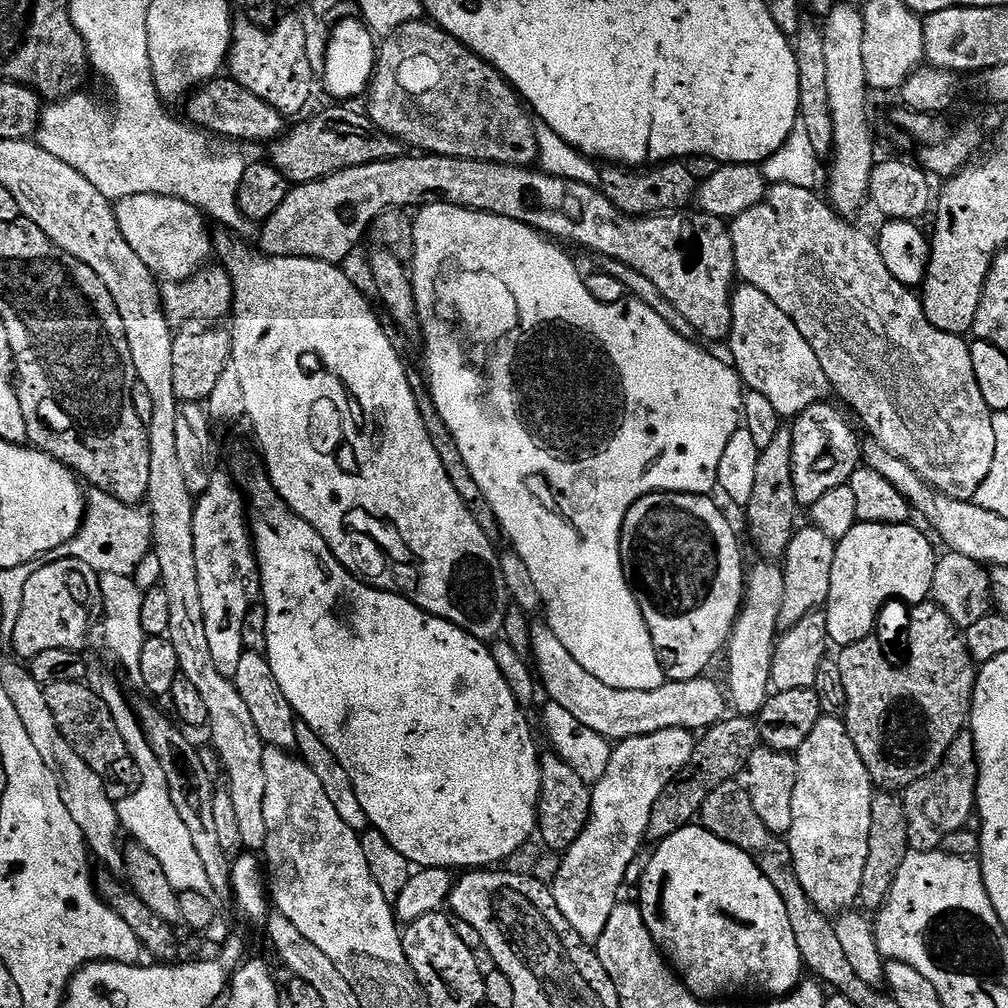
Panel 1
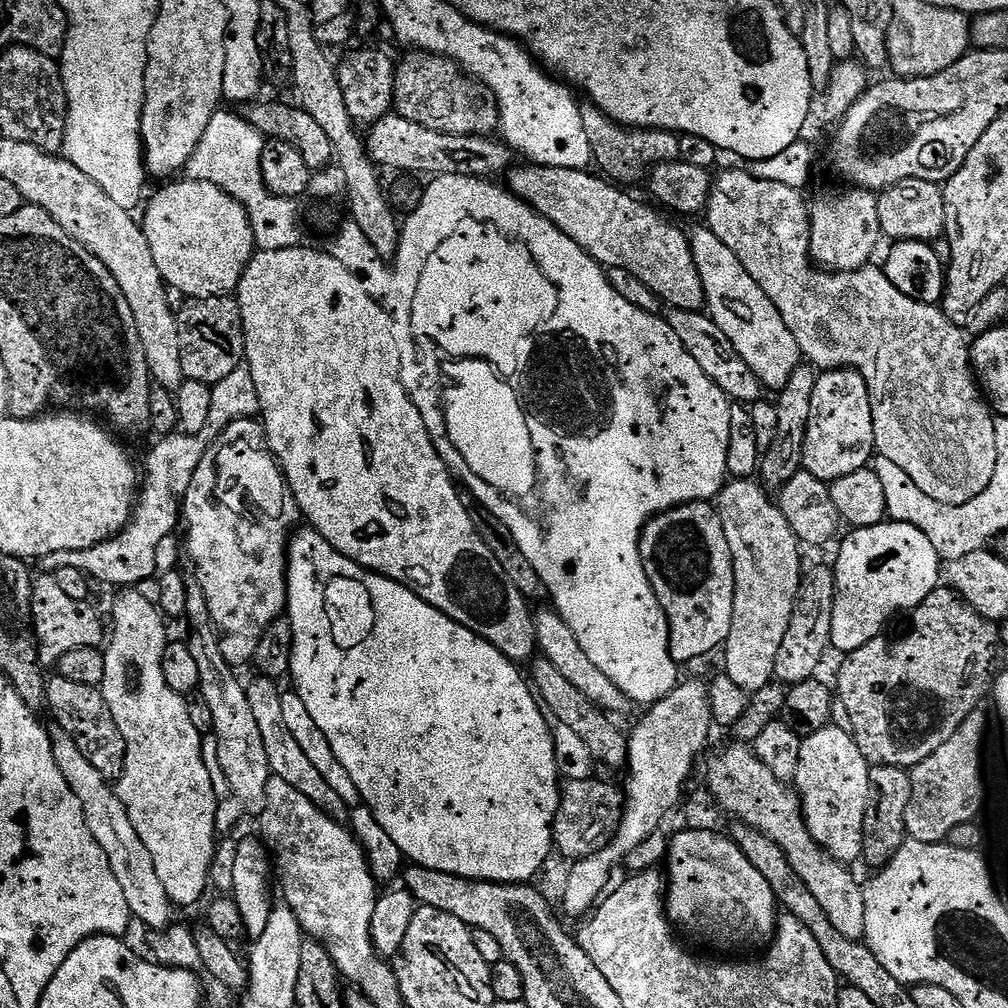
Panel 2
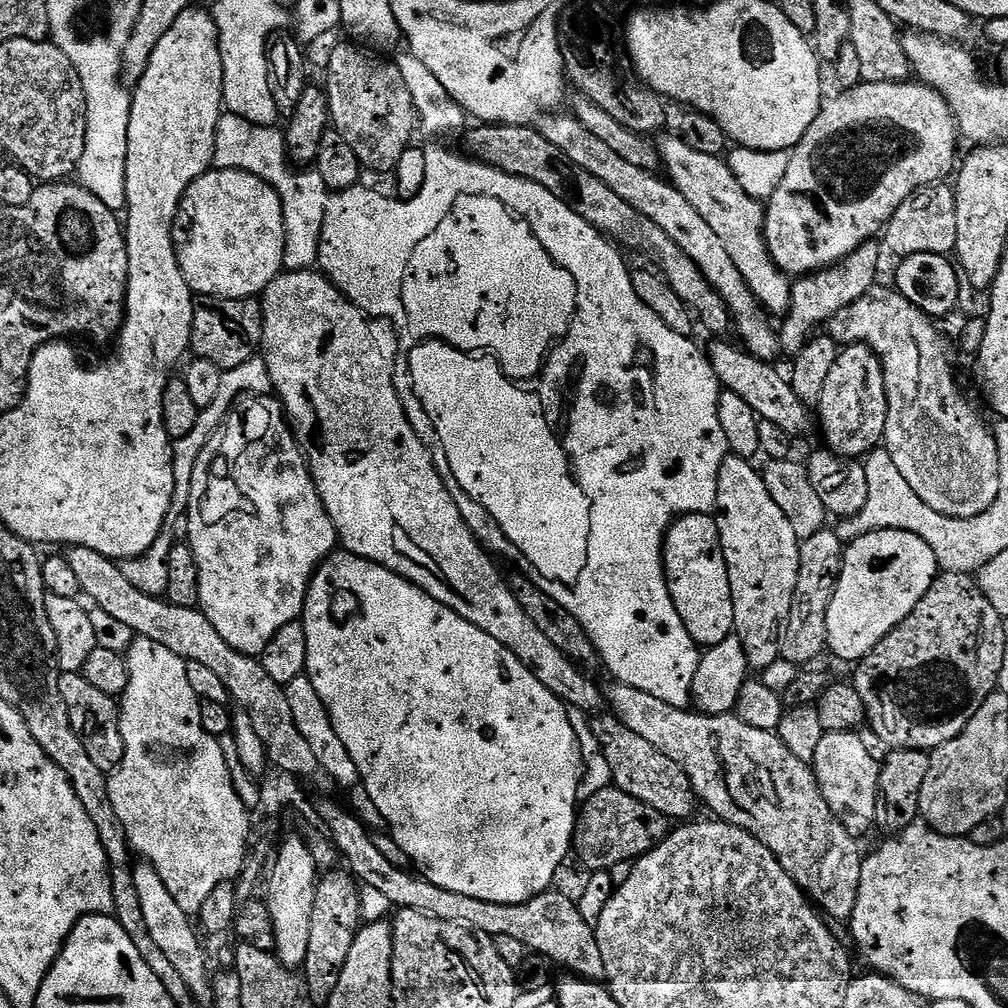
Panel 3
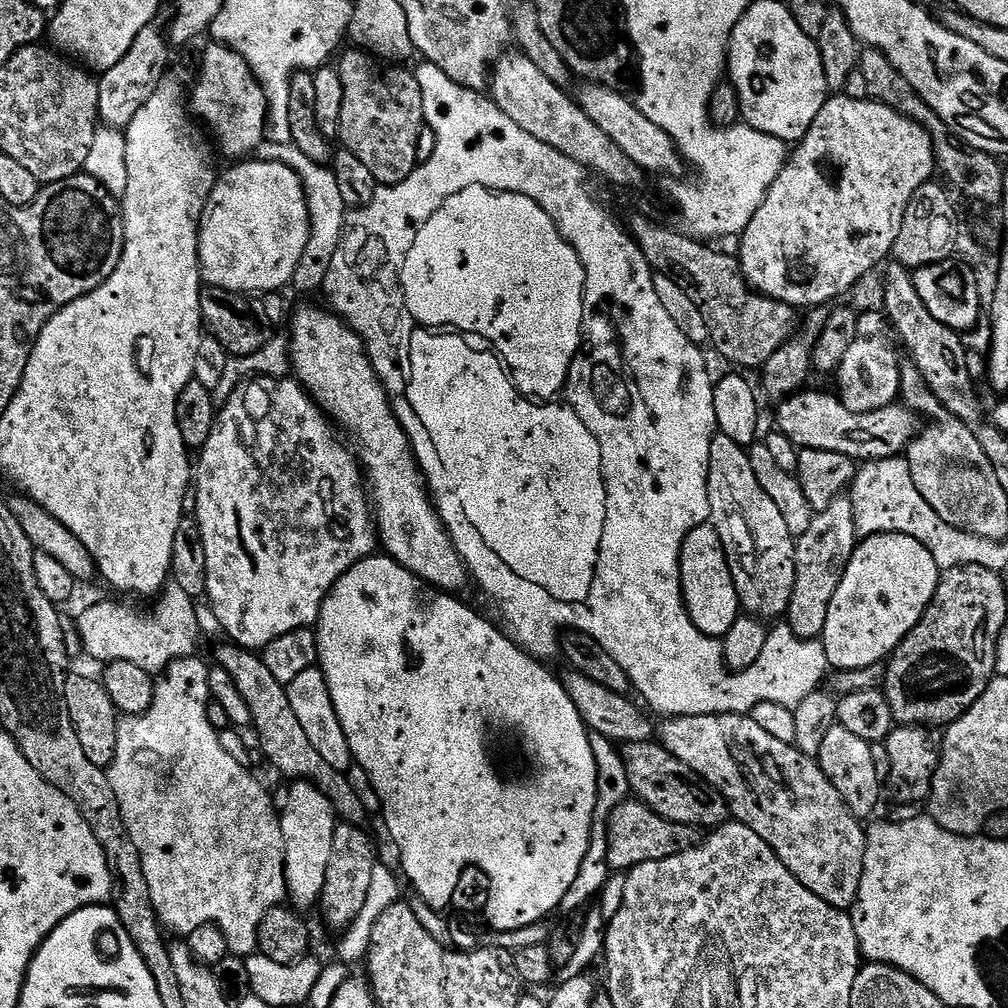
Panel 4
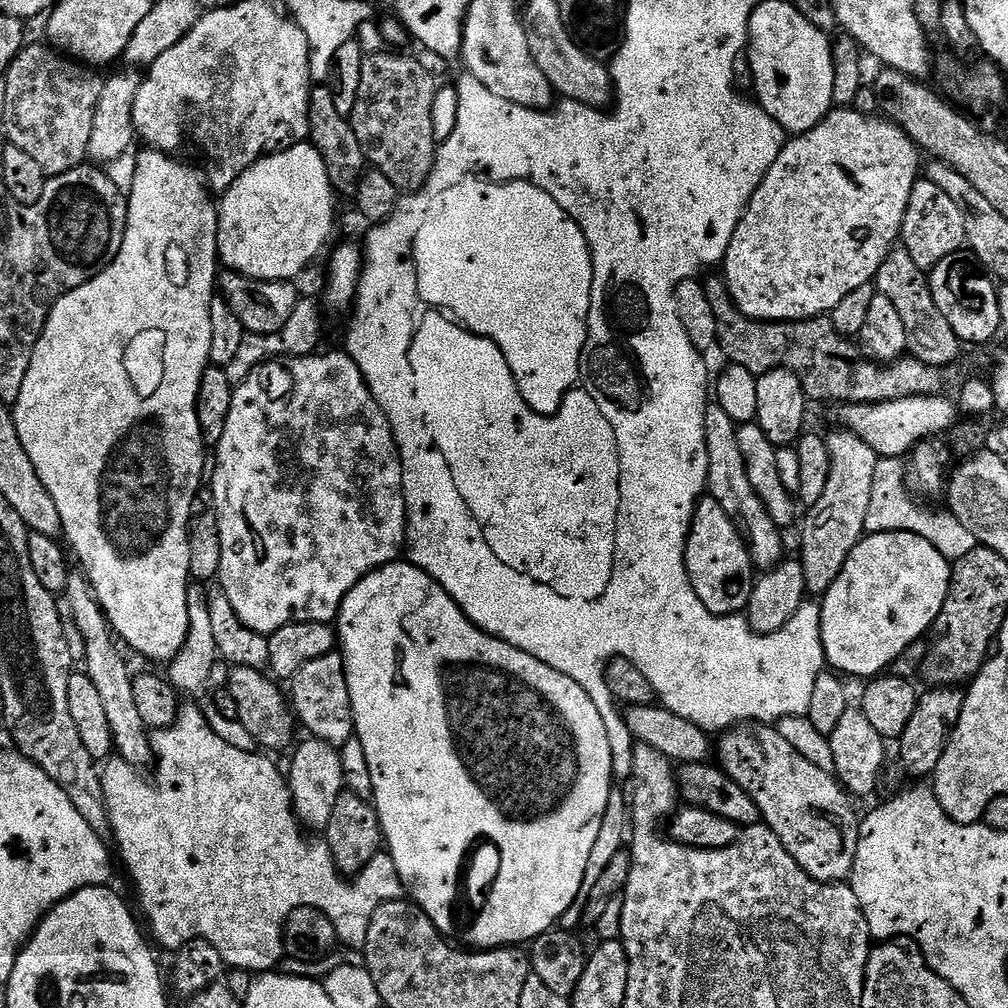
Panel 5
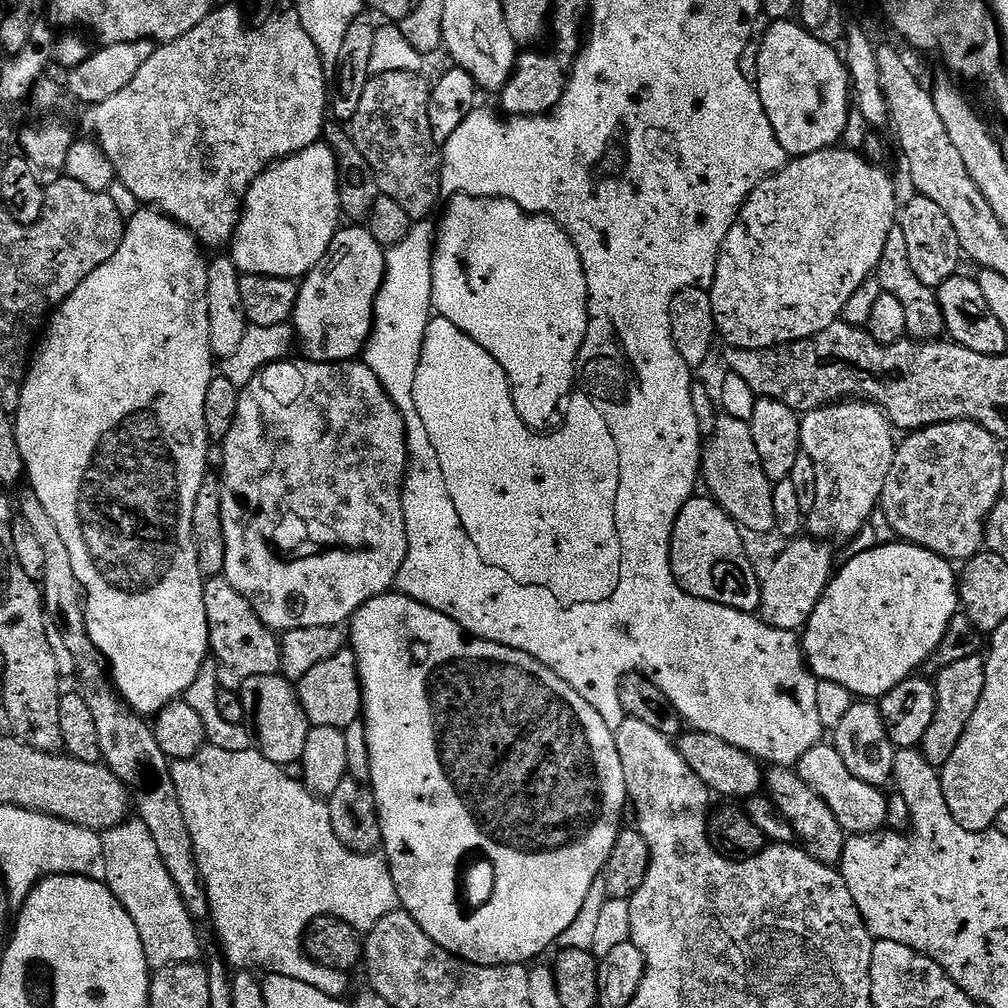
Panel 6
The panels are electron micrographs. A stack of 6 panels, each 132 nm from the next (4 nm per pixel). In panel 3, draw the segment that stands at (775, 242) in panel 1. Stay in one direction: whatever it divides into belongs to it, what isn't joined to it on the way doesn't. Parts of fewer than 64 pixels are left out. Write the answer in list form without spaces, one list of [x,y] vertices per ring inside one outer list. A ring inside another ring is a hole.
[[[675,134],[661,135],[659,140],[660,163],[663,171],[668,171],[667,179],[679,190],[682,198],[686,198],[686,202],[690,202],[690,206],[694,206],[694,210],[698,210],[698,214],[702,214],[702,219],[714,229],[714,234],[718,234],[718,238],[722,238],[722,246],[726,246],[726,254],[730,254],[734,266],[738,266],[738,274],[742,274],[746,286],[755,294],[756,301],[759,302],[761,308],[773,317],[777,316],[776,318],[787,316],[788,307],[792,301],[793,281],[787,272],[782,271],[772,261],[772,255],[768,252],[768,243],[764,241],[765,205],[757,197],[751,196],[747,188],[743,188],[734,178],[727,159],[701,154],[700,151],[686,146],[686,142],[682,142],[680,137]],[[877,286],[867,296],[864,296],[858,302],[854,302],[850,307],[838,310],[838,314],[834,314],[834,318],[828,321],[826,325],[827,335],[831,336],[840,346],[865,344],[879,358],[884,371],[884,385],[886,386],[886,398],[888,399],[886,430],[884,431],[882,446],[888,451],[890,458],[894,458],[894,466],[898,466],[902,478],[906,478],[906,482],[910,482],[910,490],[914,490],[914,494],[918,494],[918,498],[922,498],[922,502],[926,502],[926,506],[930,506],[930,510],[938,510],[938,514],[950,518],[974,518],[978,514],[990,510],[990,506],[994,506],[994,498],[998,498],[998,446],[996,445],[995,435],[990,431],[989,425],[988,428],[984,425],[983,418],[968,405],[968,400],[964,397],[959,382],[956,381],[956,372],[952,369],[952,356],[948,353],[948,344],[944,341],[943,334],[932,325],[935,324],[933,317],[927,316],[922,310],[918,310],[918,306],[914,306],[899,292],[891,287],[888,288]]]

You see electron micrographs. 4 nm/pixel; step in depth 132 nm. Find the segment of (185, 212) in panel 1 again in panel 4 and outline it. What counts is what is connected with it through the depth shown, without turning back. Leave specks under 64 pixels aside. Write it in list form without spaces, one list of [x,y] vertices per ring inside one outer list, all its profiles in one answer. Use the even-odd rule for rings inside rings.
[[[259,158],[249,159],[247,162],[236,162],[228,173],[217,179],[214,190],[206,202],[204,212],[200,216],[200,275],[203,283],[209,288],[221,288],[227,292],[241,294],[257,294],[256,292],[276,292],[279,288],[288,288],[294,278],[294,270],[298,270],[298,262],[302,262],[302,250],[306,250],[306,242],[310,238],[310,214],[308,213],[308,199],[304,193],[304,183],[298,178],[290,166],[279,164],[273,160]]]

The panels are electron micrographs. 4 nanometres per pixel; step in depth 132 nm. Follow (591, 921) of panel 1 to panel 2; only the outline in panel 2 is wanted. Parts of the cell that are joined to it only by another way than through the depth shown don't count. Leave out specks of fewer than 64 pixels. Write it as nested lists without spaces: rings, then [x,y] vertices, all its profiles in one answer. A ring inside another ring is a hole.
[[[688,680],[677,683],[675,690],[669,696],[657,700],[655,704],[647,709],[648,712],[628,739],[628,788],[626,787],[626,799],[624,802],[624,817],[620,823],[620,829],[616,836],[598,854],[594,854],[585,860],[575,861],[571,865],[572,873],[568,876],[568,885],[564,888],[564,908],[572,916],[584,918],[597,907],[598,901],[605,895],[609,887],[608,879],[614,869],[623,865],[629,854],[635,850],[640,843],[646,842],[655,832],[661,831],[664,819],[672,812],[672,807],[680,800],[684,792],[684,783],[692,772],[692,763],[696,755],[708,744],[708,735],[714,731],[712,717],[712,701],[710,699],[710,688],[707,683],[700,680]]]

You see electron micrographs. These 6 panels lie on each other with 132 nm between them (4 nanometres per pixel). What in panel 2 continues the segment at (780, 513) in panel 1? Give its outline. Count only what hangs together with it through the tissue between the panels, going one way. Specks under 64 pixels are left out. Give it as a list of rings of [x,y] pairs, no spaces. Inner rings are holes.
[[[801,364],[777,395],[779,398],[776,398],[775,406],[778,410],[778,431],[775,433],[773,445],[762,453],[758,469],[759,479],[765,489],[784,488],[786,482],[790,482],[790,478],[794,478],[794,474],[798,474],[803,469],[806,430],[809,426],[811,399],[817,375],[817,371],[813,367]]]

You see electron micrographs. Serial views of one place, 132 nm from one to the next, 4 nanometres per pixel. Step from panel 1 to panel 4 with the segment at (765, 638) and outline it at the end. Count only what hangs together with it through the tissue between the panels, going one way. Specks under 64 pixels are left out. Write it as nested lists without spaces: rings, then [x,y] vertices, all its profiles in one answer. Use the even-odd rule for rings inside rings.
[[[717,434],[710,442],[708,497],[710,523],[718,530],[718,538],[722,538],[741,609],[765,622],[783,617],[794,594],[796,540],[773,499],[758,484],[745,445],[734,442],[734,438]],[[758,527],[762,527],[759,532]]]

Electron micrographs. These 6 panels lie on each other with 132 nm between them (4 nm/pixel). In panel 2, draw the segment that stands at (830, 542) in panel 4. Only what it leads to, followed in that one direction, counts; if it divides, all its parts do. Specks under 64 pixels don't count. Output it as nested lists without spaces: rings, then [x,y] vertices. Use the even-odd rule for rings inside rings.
[[[820,564],[803,573],[800,589],[790,614],[790,626],[786,638],[782,638],[782,650],[778,650],[775,679],[780,684],[791,686],[813,679],[817,675],[824,655],[830,652],[832,642],[832,615],[836,597],[836,574],[831,567]]]

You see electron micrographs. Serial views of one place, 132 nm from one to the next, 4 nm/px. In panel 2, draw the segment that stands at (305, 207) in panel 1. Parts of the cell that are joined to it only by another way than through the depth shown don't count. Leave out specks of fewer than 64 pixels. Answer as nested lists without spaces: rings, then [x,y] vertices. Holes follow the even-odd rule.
[[[513,167],[507,173],[508,191],[558,226],[566,238],[578,242],[605,269],[630,270],[669,309],[699,312],[705,307],[704,287],[694,264],[689,233],[671,224],[663,211],[647,208],[628,193],[631,191],[599,175],[591,176],[588,170],[525,167]]]

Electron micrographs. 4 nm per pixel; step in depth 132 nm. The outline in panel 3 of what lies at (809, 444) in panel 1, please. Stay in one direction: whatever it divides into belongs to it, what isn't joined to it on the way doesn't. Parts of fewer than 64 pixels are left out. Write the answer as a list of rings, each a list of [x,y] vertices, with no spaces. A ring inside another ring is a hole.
[[[849,344],[839,353],[827,375],[826,386],[823,387],[822,398],[818,407],[818,428],[824,431],[824,440],[829,449],[841,458],[863,458],[883,441],[886,430],[886,414],[888,399],[884,385],[884,371],[880,360],[865,344]]]

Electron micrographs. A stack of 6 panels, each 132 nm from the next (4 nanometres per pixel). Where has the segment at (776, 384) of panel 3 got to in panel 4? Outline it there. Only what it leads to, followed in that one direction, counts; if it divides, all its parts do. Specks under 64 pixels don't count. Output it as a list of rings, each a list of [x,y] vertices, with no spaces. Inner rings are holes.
[[[801,390],[793,396],[785,396],[779,401],[775,427],[796,445],[797,449],[826,450],[834,454],[846,454],[851,460],[881,460],[904,456],[908,446],[922,424],[917,413],[897,402],[882,410],[858,414],[846,410],[839,395],[828,392],[808,392]]]

